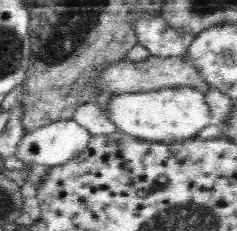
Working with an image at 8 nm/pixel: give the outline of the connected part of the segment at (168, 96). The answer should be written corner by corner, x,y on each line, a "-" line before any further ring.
176,87
153,91
122,92
114,94
110,104
110,117
118,129
132,137
151,142
174,143
197,137
198,132
213,123
212,112
205,99
205,93
188,87

